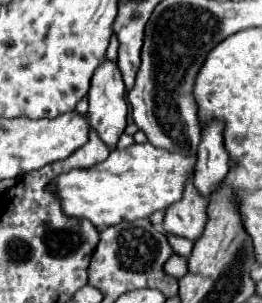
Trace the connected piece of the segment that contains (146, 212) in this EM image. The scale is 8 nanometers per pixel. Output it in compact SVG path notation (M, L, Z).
M134 143L128 149L116 149L106 161L90 169L72 169L56 177L58 199L62 211L72 217L90 219L100 231L122 221L150 217L154 211L166 211L172 203L180 201L186 183L192 179L196 155L172 153L152 143Z

